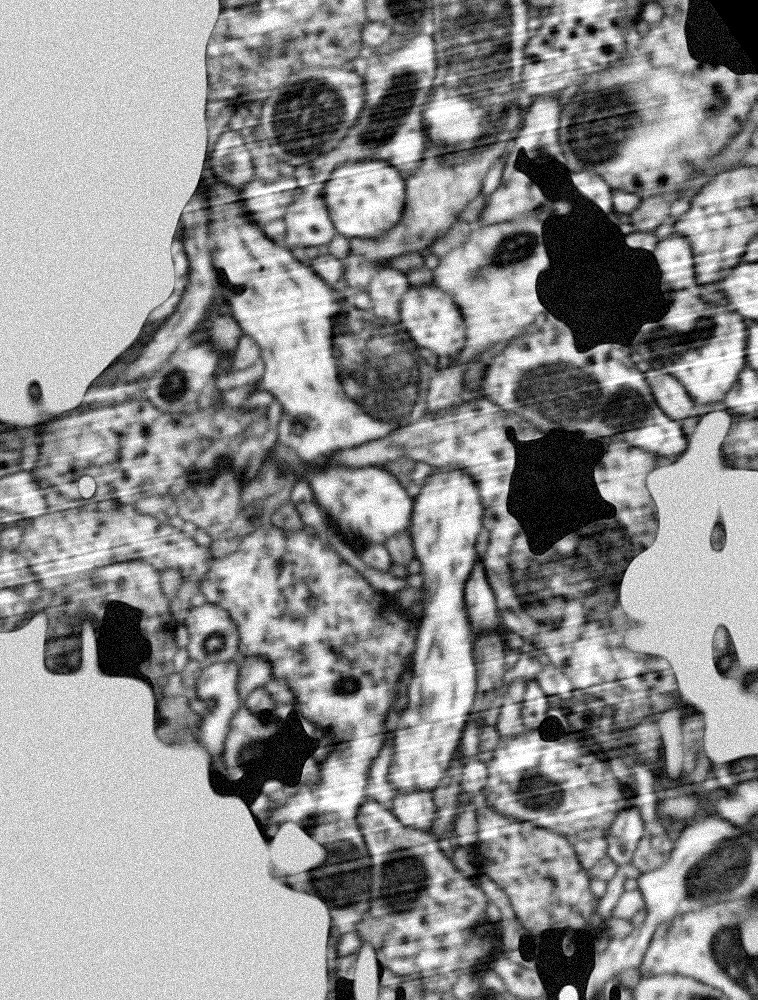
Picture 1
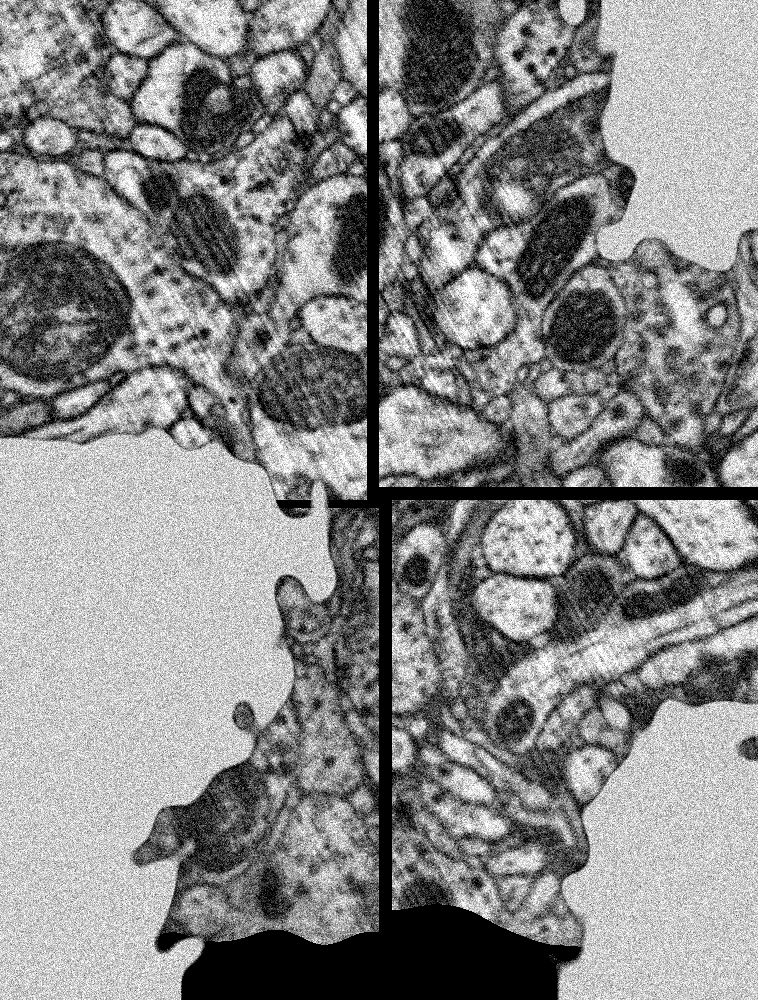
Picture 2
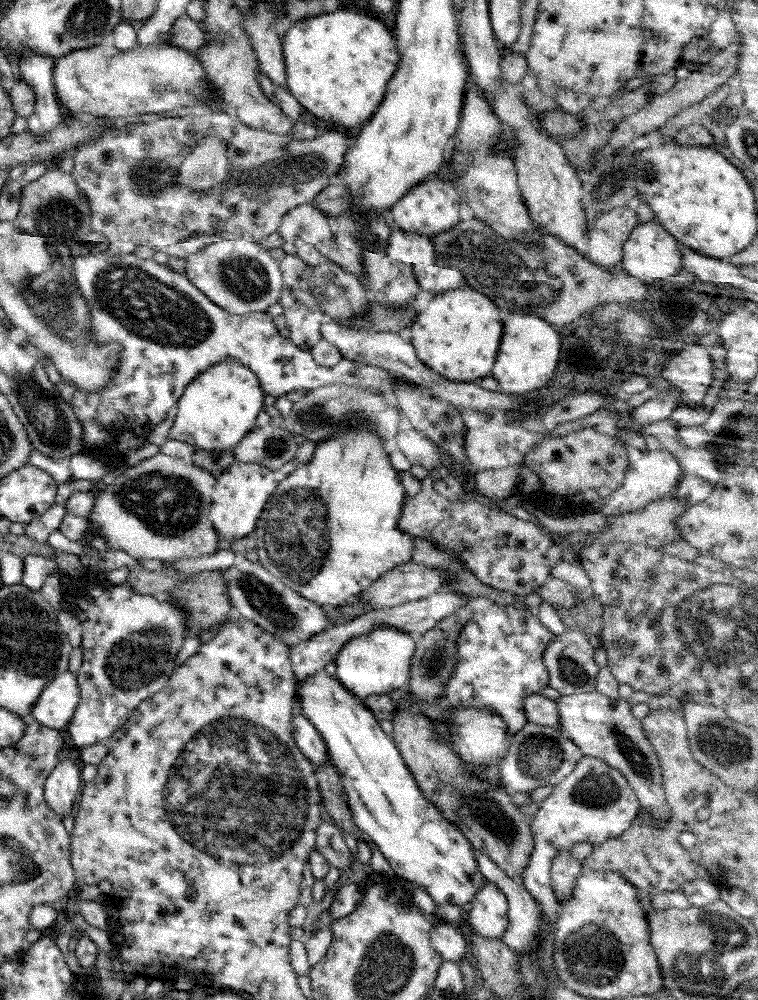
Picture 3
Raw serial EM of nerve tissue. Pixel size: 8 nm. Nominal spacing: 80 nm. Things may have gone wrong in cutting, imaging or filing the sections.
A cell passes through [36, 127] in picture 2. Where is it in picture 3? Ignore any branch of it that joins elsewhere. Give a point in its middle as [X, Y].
[64, 782]

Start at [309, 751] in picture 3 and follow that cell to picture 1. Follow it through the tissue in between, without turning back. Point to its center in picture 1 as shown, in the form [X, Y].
[480, 601]

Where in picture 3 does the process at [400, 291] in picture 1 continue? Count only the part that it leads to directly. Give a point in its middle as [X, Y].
[274, 446]

